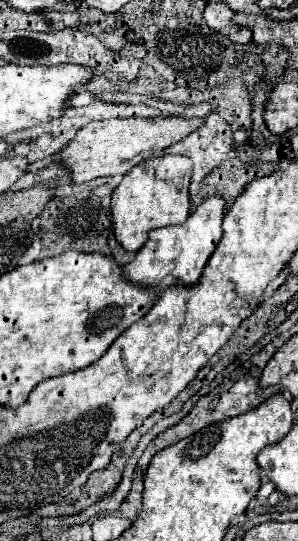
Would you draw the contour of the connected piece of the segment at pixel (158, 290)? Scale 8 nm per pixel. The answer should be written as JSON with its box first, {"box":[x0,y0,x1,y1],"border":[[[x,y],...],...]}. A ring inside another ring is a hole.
{"box":[123,198,225,294],"border":[[[207,198],[185,224],[163,226],[149,232],[147,244],[135,254],[135,260],[123,266],[123,276],[133,284],[143,284],[155,294],[163,294],[171,286],[195,286],[201,278],[201,272],[213,254],[217,242],[223,236],[221,222],[225,214],[223,198]]]}

